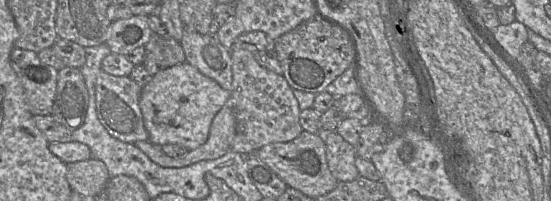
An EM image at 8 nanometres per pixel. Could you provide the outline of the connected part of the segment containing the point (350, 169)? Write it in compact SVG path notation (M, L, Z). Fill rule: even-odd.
M336 131L324 134L326 158L332 175L339 182L349 182L357 179L359 171L355 165L356 146L343 139Z

